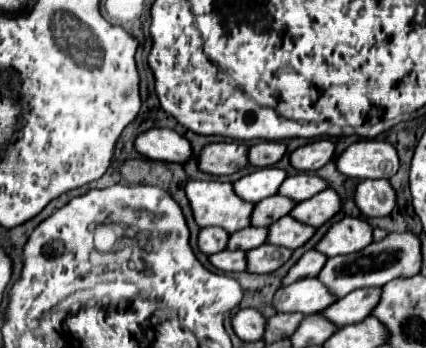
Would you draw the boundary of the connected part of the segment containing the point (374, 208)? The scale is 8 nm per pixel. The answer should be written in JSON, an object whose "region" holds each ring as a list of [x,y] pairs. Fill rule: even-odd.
{"region":[[[364,180],[356,188],[356,204],[364,216],[388,216],[396,206],[396,190],[388,180]]]}

